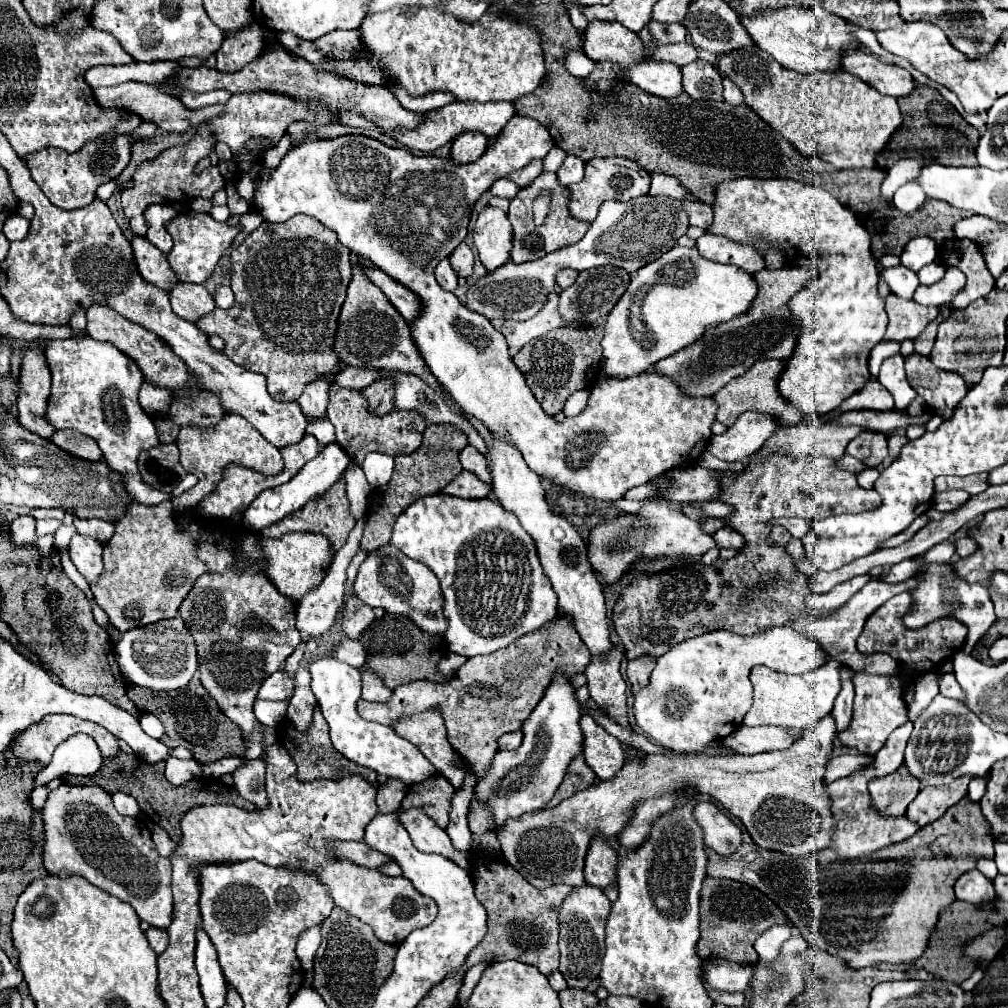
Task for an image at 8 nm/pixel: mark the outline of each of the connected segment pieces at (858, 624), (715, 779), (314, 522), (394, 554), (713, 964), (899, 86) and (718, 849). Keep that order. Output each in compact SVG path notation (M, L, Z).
M909 577L907 581L903 583L897 583L897 585L891 585L891 583L885 583L881 579L873 579L869 581L861 591L857 591L853 597L851 597L851 603L847 601L841 609L837 609L835 613L831 613L829 617L823 617L823 619L813 619L805 625L807 629L807 637L813 639L823 651L827 651L831 657L835 657L839 663L845 663L849 667L853 667L855 671L867 671L867 673L881 673L881 675L889 675L889 673L895 673L897 669L897 663L895 659L891 659L887 653L876 653L874 655L861 655L857 649L855 649L855 641L857 637L861 635L863 631L863 625L865 621L869 619L869 615L881 607L885 601L889 601L893 595L899 595L907 589L911 589L911 581L915 581L913 577Z
M829 713L807 731L805 739L787 751L759 755L647 755L641 761L627 761L611 781L591 785L553 809L525 813L521 819L507 821L505 827L499 829L505 861L537 889L557 883L571 887L583 885L583 861L593 833L601 831L613 841L637 801L681 785L693 785L699 793L707 793L727 807L745 823L753 841L763 849L789 855L823 851L829 845L835 825L823 787L825 763L831 757L835 731L835 719Z
M341 477L339 481L335 481L335 485L331 489L327 489L327 493L323 497L319 497L319 501L311 501L307 503L301 511L293 513L291 517L283 517L283 521L277 521L275 525L269 525L267 529L261 529L259 535L267 535L267 537L281 537L285 533L295 533L295 531L309 531L309 533L323 533L329 537L329 541L333 543L333 549L337 551L349 537L351 529L355 527L355 519L349 513L349 499L345 495L345 477Z
M383 545L377 551L371 551L363 561L355 579L355 595L371 607L383 607L387 613L411 617L411 621L423 627L425 633L445 635L447 631L447 619L443 615L443 595L435 573L423 563L417 563L401 551L393 549L391 545Z
M715 959L703 963L705 985L719 993L745 993L753 979L753 973L753 965L739 965L735 961Z
M865 51L843 53L843 69L867 81L883 95L891 95L897 99L907 97L915 89L915 79L907 69L893 63L883 63L881 59Z
M697 803L693 815L703 829L707 847L719 855L735 853L741 845L741 829L715 803Z

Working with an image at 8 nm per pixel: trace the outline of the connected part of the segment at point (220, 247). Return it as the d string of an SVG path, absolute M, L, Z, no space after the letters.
M193 211L175 217L167 225L167 231L175 241L169 253L169 265L179 281L191 281L191 283L203 283L213 273L219 257L225 253L225 249L239 233L237 227L229 227L227 223L217 223L209 213L193 213Z

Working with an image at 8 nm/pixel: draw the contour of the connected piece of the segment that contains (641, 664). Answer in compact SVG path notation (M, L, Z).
M637 657L627 663L627 677L633 685L633 693L637 693L639 689L643 689L649 683L649 675L651 675L653 667L655 667L653 657Z

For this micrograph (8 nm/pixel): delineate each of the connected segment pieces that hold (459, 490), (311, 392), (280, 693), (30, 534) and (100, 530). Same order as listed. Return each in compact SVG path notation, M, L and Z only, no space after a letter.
M461 471L445 489L443 493L453 495L453 497L463 497L463 499L483 499L491 493L491 485L485 481L479 481L475 473Z
M323 375L311 381L303 389L303 395L299 397L297 403L301 405L301 411L307 419L325 417L325 409L329 403L329 385L331 385L331 375Z
M283 671L273 673L269 679L263 681L257 699L265 699L265 701L281 701L293 695L293 679L285 677Z
M17 517L11 523L11 541L17 547L27 547L33 545L37 535L35 535L35 519L33 517Z
M75 519L73 525L79 535L95 537L95 539L99 539L101 545L107 545L107 541L111 541L111 537L115 533L113 523L101 521L101 519Z

